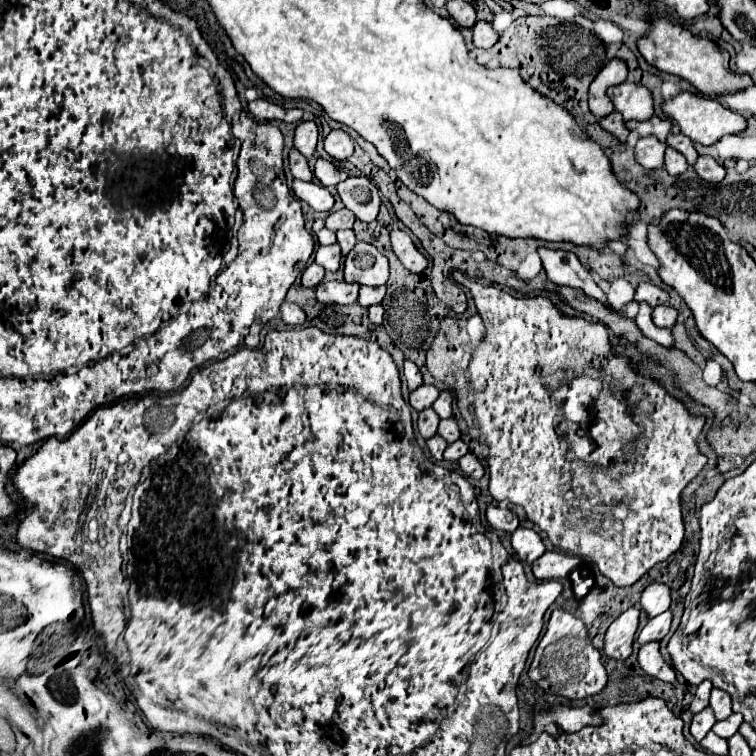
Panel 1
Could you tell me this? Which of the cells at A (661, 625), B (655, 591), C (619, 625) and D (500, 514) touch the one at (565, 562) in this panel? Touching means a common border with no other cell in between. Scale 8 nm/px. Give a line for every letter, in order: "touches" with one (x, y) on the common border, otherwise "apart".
A: apart
B: apart
C: apart
D: apart

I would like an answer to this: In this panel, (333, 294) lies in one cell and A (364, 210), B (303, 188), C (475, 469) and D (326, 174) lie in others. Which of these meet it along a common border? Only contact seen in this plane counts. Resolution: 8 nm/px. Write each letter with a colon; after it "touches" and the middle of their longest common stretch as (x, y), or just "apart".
A: apart
B: apart
C: apart
D: apart

